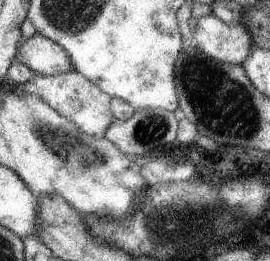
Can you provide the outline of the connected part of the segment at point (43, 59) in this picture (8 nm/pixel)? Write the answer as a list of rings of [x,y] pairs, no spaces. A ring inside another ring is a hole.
[[[36,33],[31,37],[23,38],[18,51],[18,60],[36,74],[56,76],[75,70],[66,51],[44,35]]]

